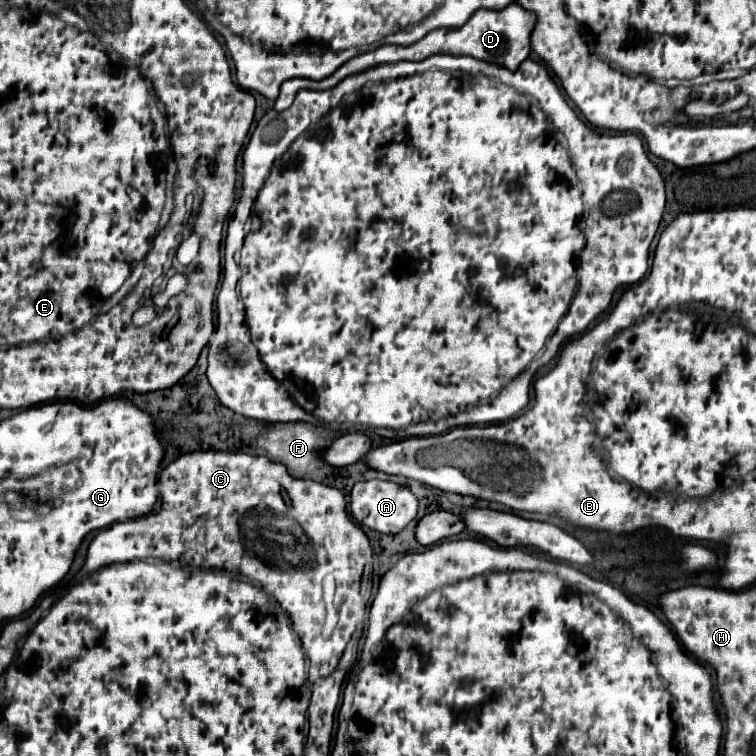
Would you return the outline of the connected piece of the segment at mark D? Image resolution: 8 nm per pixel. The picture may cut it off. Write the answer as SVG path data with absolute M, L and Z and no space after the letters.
M512 2L510 6L506 6L504 10L476 10L476 14L472 14L472 18L456 28L456 30L432 30L428 32L420 42L414 42L410 46L398 46L398 44L382 44L376 50L364 52L354 56L352 60L348 60L346 64L342 64L334 74L330 74L324 80L304 80L304 78L292 78L288 82L284 82L284 86L280 88L280 96L274 104L274 108L278 112L290 108L290 104L294 102L294 96L298 90L308 88L308 90L326 90L326 88L334 88L340 80L344 80L350 74L358 74L364 72L372 66L378 64L394 64L394 62L402 62L402 60L410 60L410 62L420 62L426 60L428 56L434 54L452 54L452 56L472 56L490 64L498 64L504 66L508 70L516 70L528 56L530 56L530 34L536 26L536 16L530 14L530 10L520 8L516 2Z

